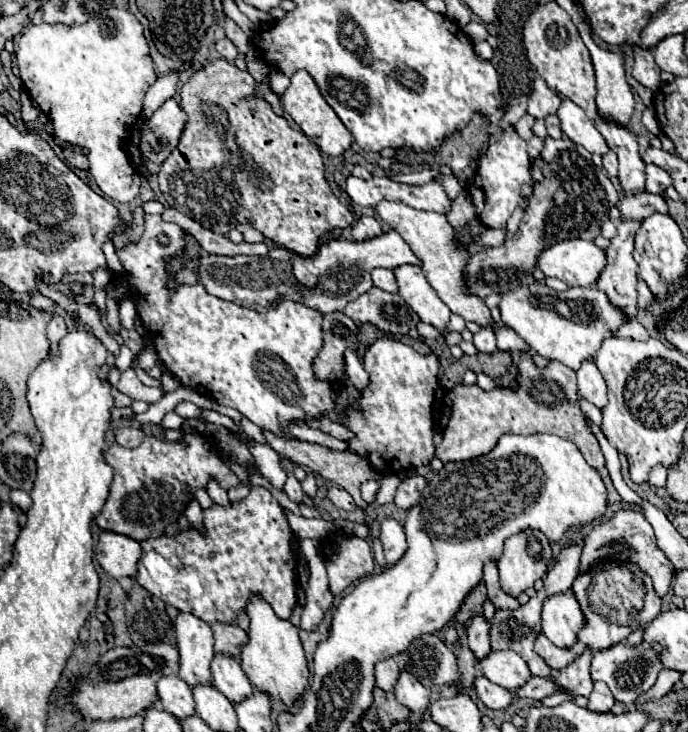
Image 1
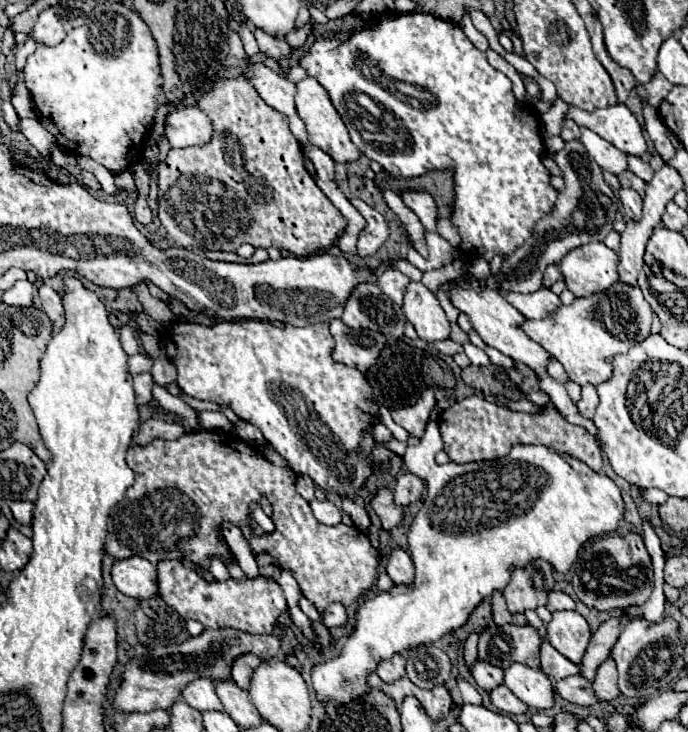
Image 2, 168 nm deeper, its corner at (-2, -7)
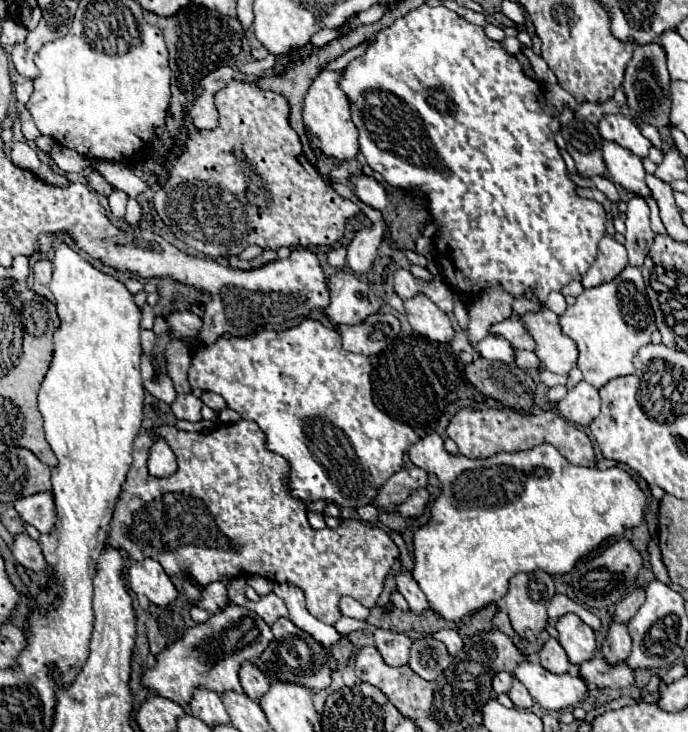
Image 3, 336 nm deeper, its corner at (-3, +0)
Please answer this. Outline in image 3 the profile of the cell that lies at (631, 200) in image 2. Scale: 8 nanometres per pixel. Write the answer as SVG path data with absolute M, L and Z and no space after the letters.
M639 197L629 199L625 219L625 249L629 253L629 265L643 267L643 261L655 239L655 233L649 225L649 207L645 201Z

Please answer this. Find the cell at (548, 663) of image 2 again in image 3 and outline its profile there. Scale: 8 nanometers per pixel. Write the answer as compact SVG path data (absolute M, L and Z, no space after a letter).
M553 637L539 651L539 659L541 659L541 665L551 673L567 673L569 667L571 667L567 653L559 645L559 641L553 639Z

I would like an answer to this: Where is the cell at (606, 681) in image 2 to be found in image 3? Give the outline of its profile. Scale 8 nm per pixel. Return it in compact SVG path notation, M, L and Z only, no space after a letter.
M611 623L609 635L603 643L603 647L599 649L599 653L603 657L607 657L607 661L615 663L615 661L623 661L629 653L631 653L631 635L627 629L627 623Z

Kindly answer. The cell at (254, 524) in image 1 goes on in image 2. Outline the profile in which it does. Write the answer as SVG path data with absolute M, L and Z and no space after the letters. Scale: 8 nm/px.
M162 560L156 566L158 596L182 618L198 620L206 628L234 628L250 634L272 634L278 616L286 610L286 598L282 596L280 584L268 576L256 576L254 580L228 578L224 582L208 582L180 560Z

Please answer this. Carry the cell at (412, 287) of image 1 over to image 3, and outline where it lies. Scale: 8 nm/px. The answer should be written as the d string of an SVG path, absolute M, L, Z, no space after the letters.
M417 295L405 301L407 319L415 333L427 337L429 341L449 343L455 335L449 317L425 295Z

